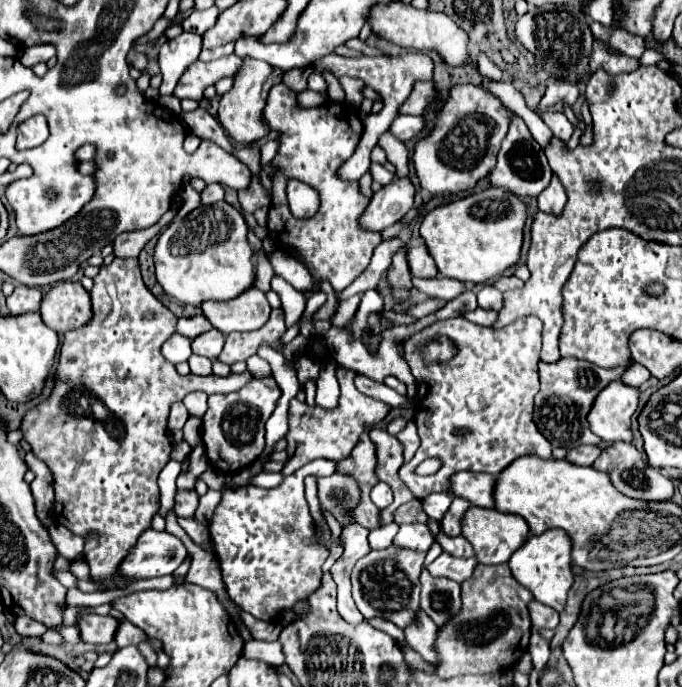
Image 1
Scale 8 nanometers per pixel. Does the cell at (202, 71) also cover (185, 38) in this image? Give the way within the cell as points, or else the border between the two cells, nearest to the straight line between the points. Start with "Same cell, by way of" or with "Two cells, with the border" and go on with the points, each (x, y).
Two cells, with the border (173, 95), (175, 86), (180, 81), (185, 70), (188, 70), (189, 66), (193, 65), (193, 62), (200, 59)

